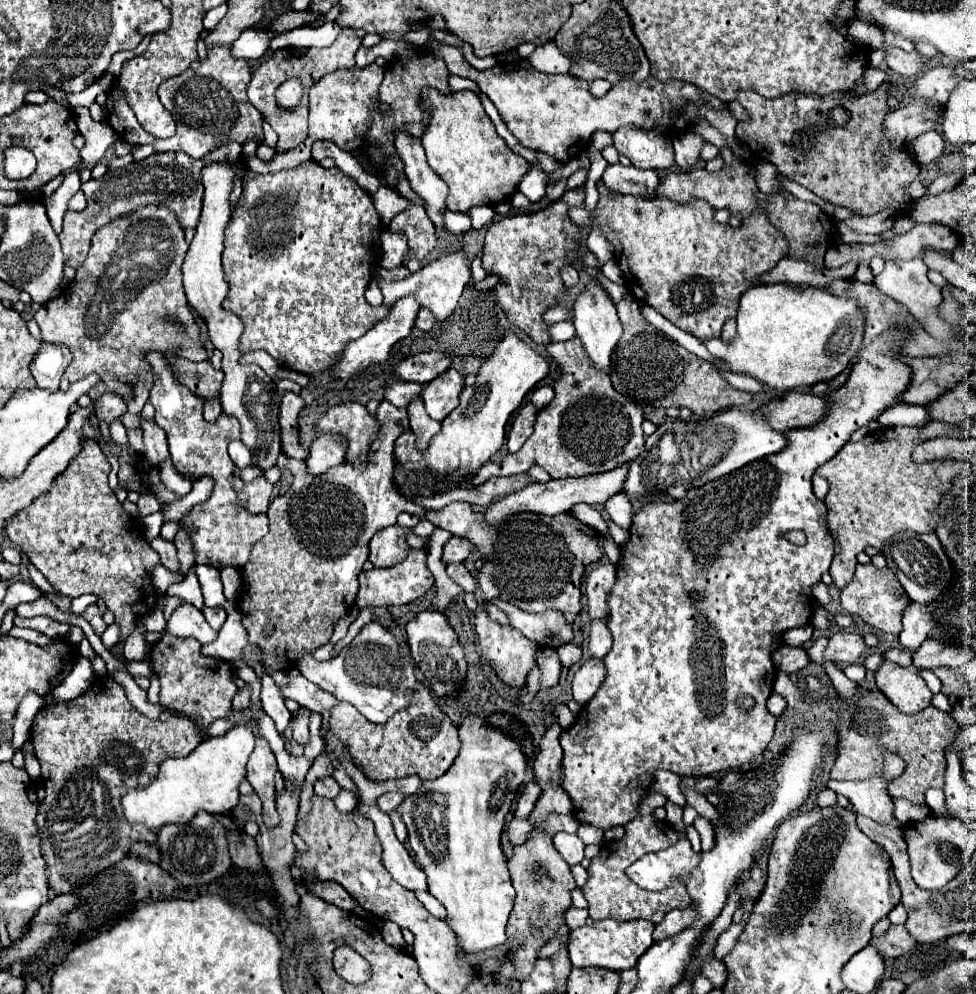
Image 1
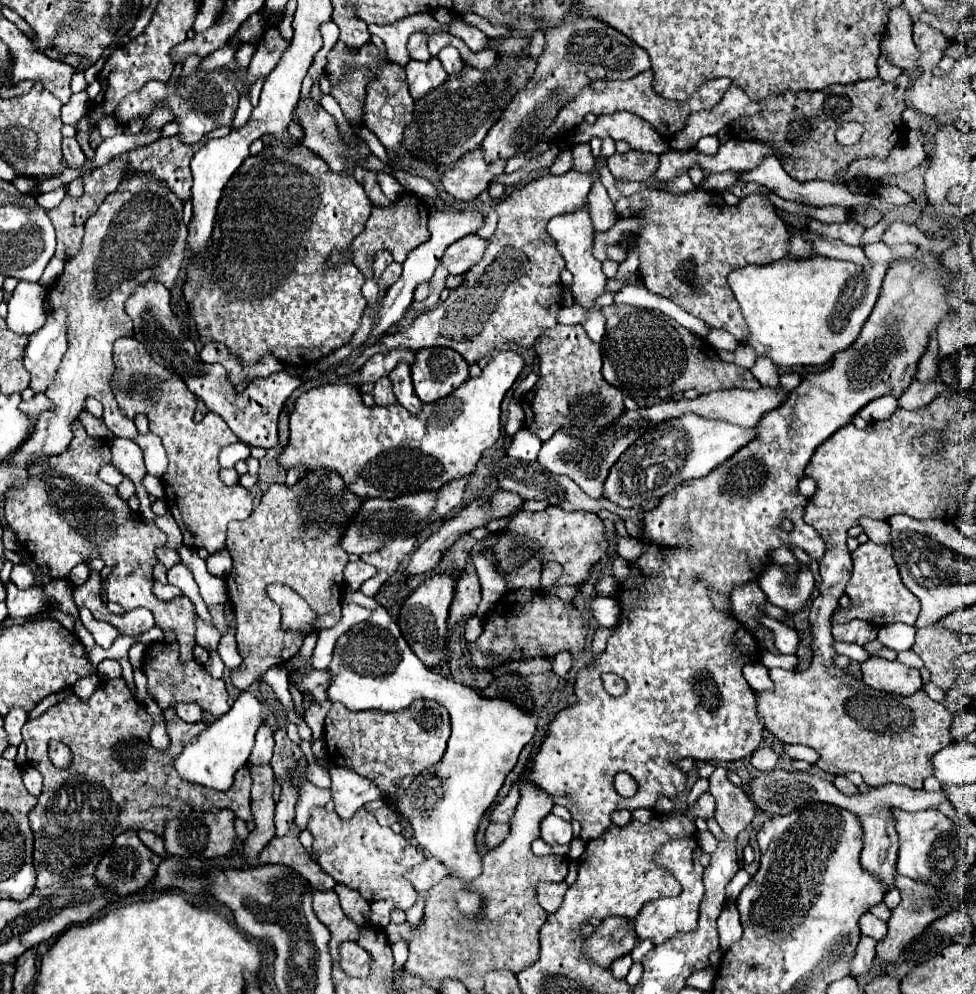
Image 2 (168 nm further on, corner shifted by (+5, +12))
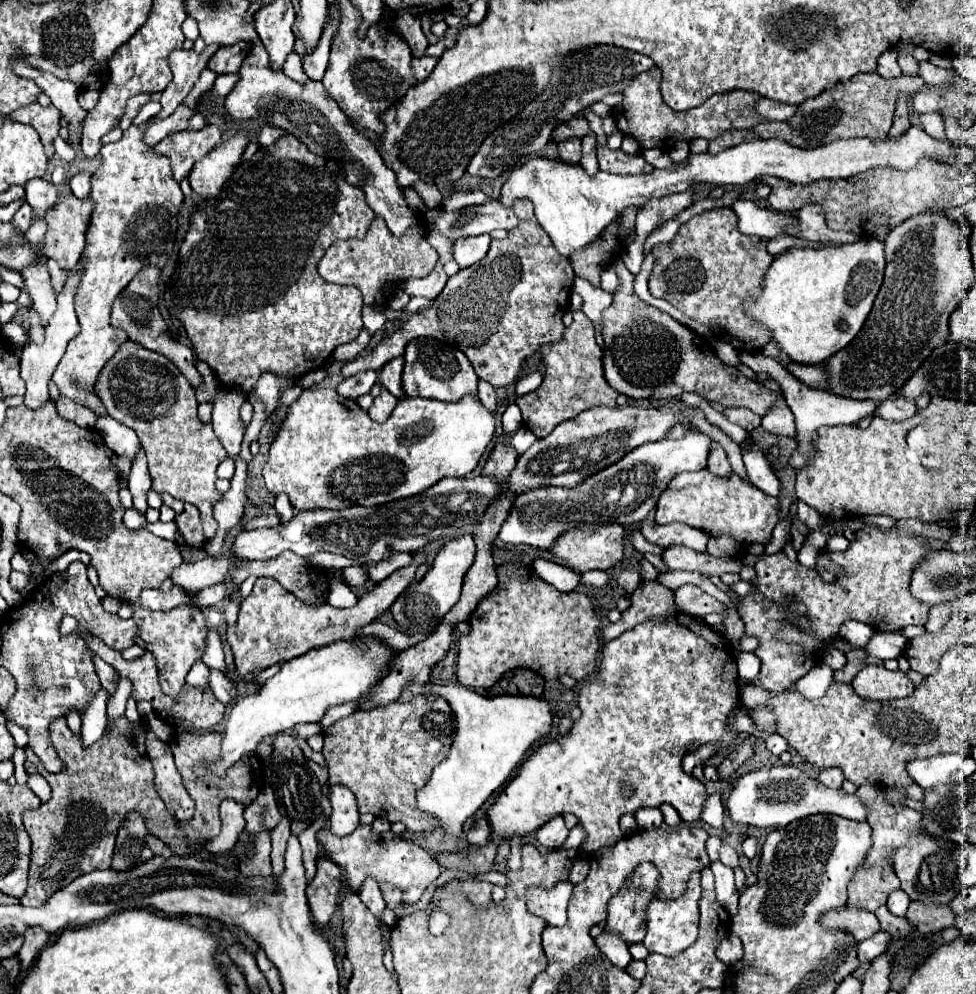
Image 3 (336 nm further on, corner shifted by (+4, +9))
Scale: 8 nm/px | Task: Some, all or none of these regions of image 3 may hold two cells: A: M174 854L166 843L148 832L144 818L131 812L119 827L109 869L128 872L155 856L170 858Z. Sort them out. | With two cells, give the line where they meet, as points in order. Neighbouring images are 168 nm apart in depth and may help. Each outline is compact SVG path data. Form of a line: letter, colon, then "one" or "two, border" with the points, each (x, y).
A: two, border (149, 833), (144, 839), (154, 856)

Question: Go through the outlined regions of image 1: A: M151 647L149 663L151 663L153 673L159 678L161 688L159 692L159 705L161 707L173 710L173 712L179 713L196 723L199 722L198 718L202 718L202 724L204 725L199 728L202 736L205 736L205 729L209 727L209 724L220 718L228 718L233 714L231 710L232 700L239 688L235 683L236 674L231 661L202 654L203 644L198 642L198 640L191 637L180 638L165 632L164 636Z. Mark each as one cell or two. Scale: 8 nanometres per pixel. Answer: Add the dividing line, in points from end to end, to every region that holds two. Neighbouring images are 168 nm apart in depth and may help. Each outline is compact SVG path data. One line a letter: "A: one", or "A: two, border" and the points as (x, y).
A: one

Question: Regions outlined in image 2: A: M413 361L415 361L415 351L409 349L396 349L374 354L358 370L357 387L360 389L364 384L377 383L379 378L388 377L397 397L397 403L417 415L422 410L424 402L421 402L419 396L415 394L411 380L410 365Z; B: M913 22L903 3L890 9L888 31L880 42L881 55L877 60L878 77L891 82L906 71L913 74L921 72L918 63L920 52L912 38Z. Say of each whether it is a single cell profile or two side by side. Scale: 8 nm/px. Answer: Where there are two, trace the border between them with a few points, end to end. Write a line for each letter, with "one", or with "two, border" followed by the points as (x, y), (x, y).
A: two, border (410, 364), (407, 361), (400, 361), (390, 371), (388, 376)
B: two, border (881, 55), (885, 55), (903, 70)

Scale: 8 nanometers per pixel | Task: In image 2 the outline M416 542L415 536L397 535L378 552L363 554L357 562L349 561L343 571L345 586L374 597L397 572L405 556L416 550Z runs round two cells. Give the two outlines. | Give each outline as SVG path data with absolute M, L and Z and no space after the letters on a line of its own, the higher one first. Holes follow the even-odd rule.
M397 535L390 539L378 552L361 555L360 560L376 568L376 574L363 582L360 590L364 596L374 597L384 583L399 569L403 559L415 551L417 539L411 535Z
M362 560L357 562L348 562L343 571L345 586L352 591L359 591L363 582L372 578L376 574L376 568L366 564Z

